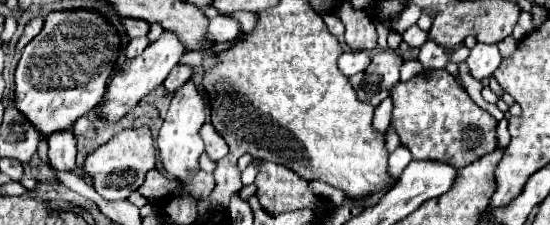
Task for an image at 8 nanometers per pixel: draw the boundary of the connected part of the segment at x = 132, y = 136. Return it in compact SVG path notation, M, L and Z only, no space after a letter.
M136 128L136 130L122 130L116 134L110 142L98 146L94 152L86 156L84 162L84 172L92 176L94 180L94 190L104 198L104 200L126 200L130 192L138 190L144 182L144 176L148 170L152 170L156 164L156 148L150 130Z

